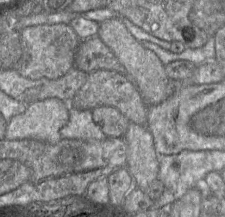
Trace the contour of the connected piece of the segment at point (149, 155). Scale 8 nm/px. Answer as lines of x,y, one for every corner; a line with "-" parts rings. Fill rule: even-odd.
130,122
124,138
127,144
126,167
134,180
134,186
146,189
158,178
159,162
153,136
146,126

